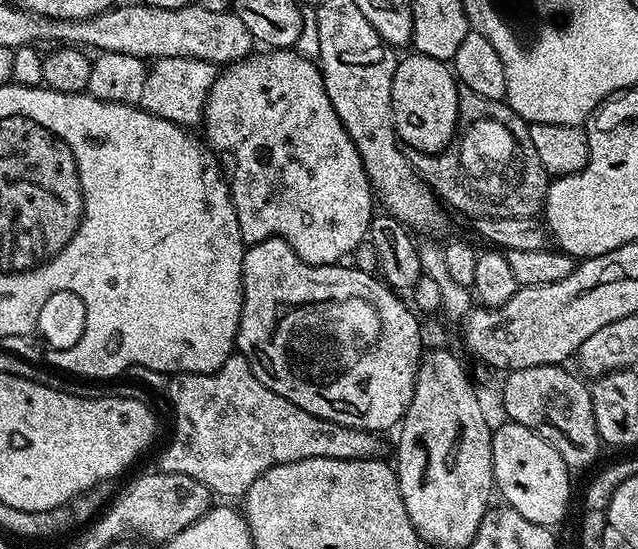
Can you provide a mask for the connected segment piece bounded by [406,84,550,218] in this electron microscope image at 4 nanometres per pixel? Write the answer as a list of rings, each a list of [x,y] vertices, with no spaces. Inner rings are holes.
[[[460,84],[456,93],[463,120],[463,123],[459,125],[458,135],[447,148],[435,154],[408,148],[406,155],[415,168],[416,175],[449,209],[450,207],[457,208],[468,218],[539,217],[548,193],[550,177],[548,171],[542,166],[538,153],[534,150],[534,142],[530,142],[528,121],[513,112],[511,106],[504,100],[482,98],[482,94],[474,94],[474,90],[470,90],[470,86],[465,84]]]

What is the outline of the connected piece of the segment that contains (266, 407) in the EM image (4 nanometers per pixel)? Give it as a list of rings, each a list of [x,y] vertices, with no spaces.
[[[233,354],[213,372],[185,372],[176,374],[168,381],[166,395],[172,399],[176,411],[176,433],[168,444],[168,449],[160,456],[158,464],[161,472],[186,474],[207,486],[209,492],[220,496],[243,497],[250,490],[254,478],[266,470],[286,462],[298,462],[302,458],[342,458],[343,460],[371,460],[379,457],[381,437],[374,432],[342,426],[326,418],[318,418],[274,394],[250,370],[250,362],[239,354]]]

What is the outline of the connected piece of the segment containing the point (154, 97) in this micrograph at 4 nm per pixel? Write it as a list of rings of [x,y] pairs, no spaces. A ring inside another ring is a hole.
[[[162,58],[149,67],[146,74],[146,83],[142,89],[142,98],[139,107],[158,118],[166,118],[166,122],[174,122],[181,128],[191,129],[192,124],[199,125],[204,118],[204,107],[210,94],[210,86],[214,86],[218,75],[217,65],[199,60],[198,58]]]

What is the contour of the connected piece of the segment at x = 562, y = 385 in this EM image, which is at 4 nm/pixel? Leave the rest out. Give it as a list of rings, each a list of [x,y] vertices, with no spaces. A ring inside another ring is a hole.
[[[551,364],[507,373],[503,377],[504,412],[511,423],[526,426],[550,442],[569,469],[576,470],[595,462],[602,449],[602,441],[594,422],[591,387],[575,371],[567,372],[566,369],[559,364]]]

